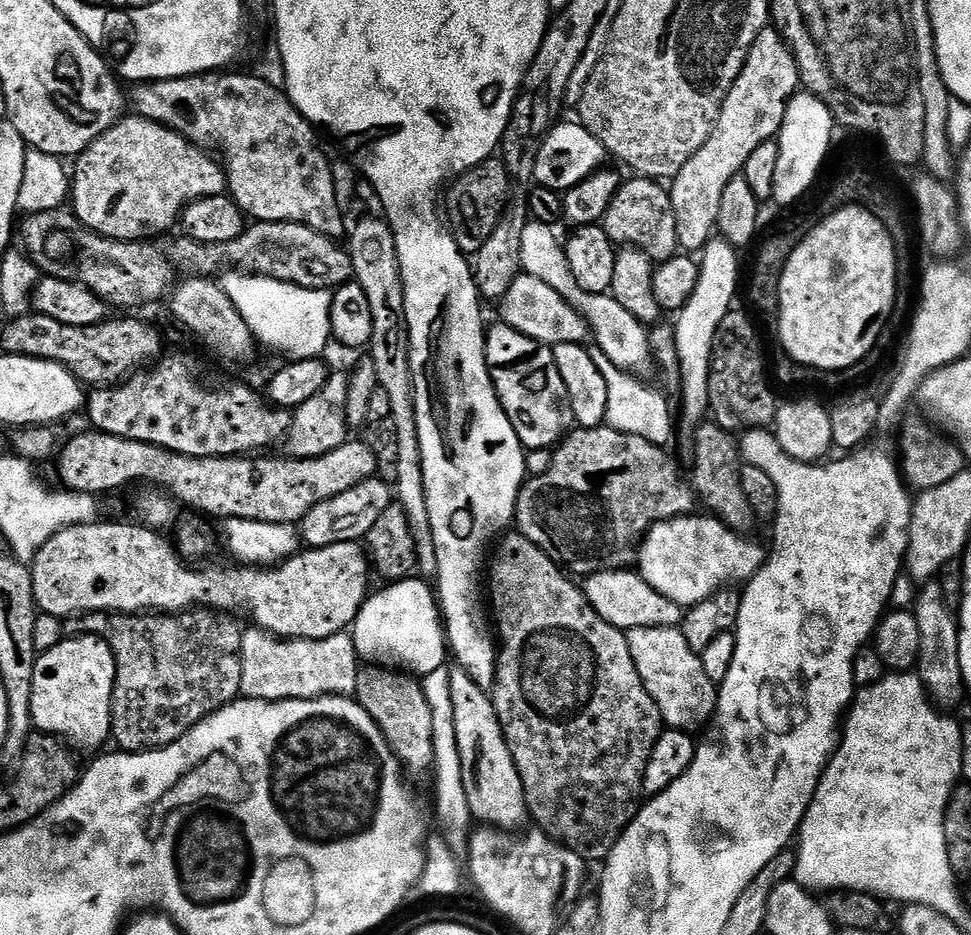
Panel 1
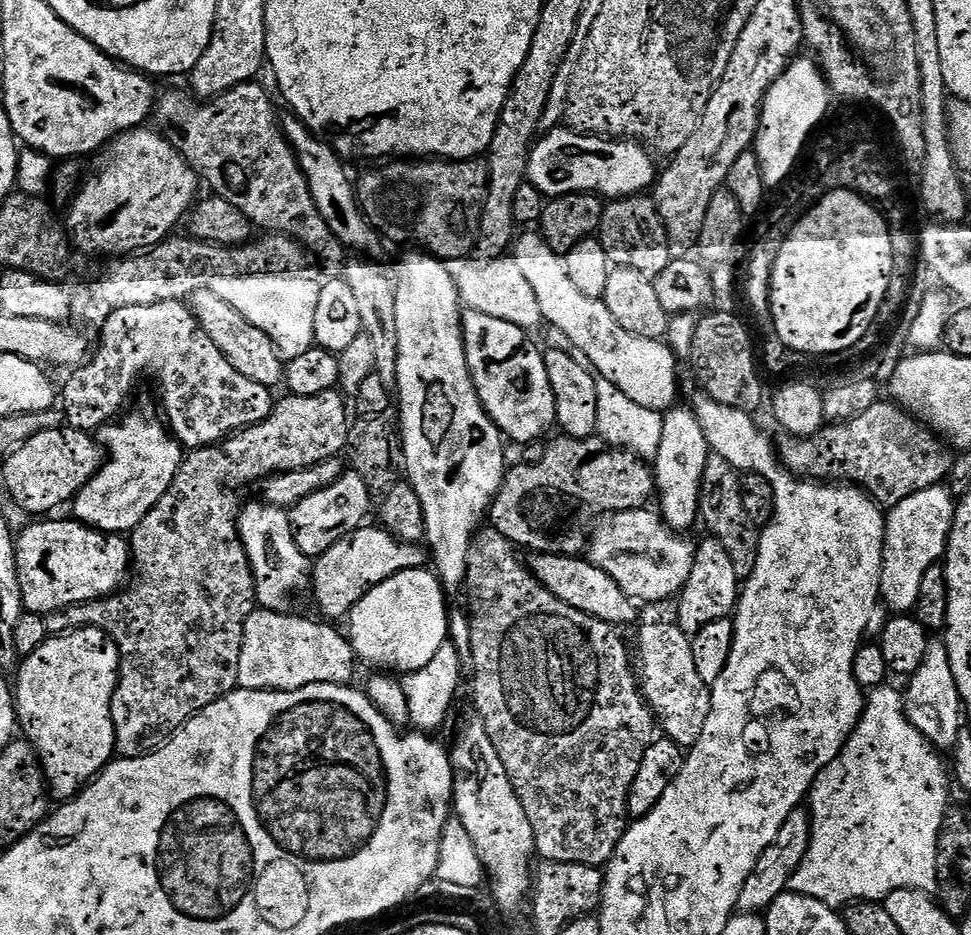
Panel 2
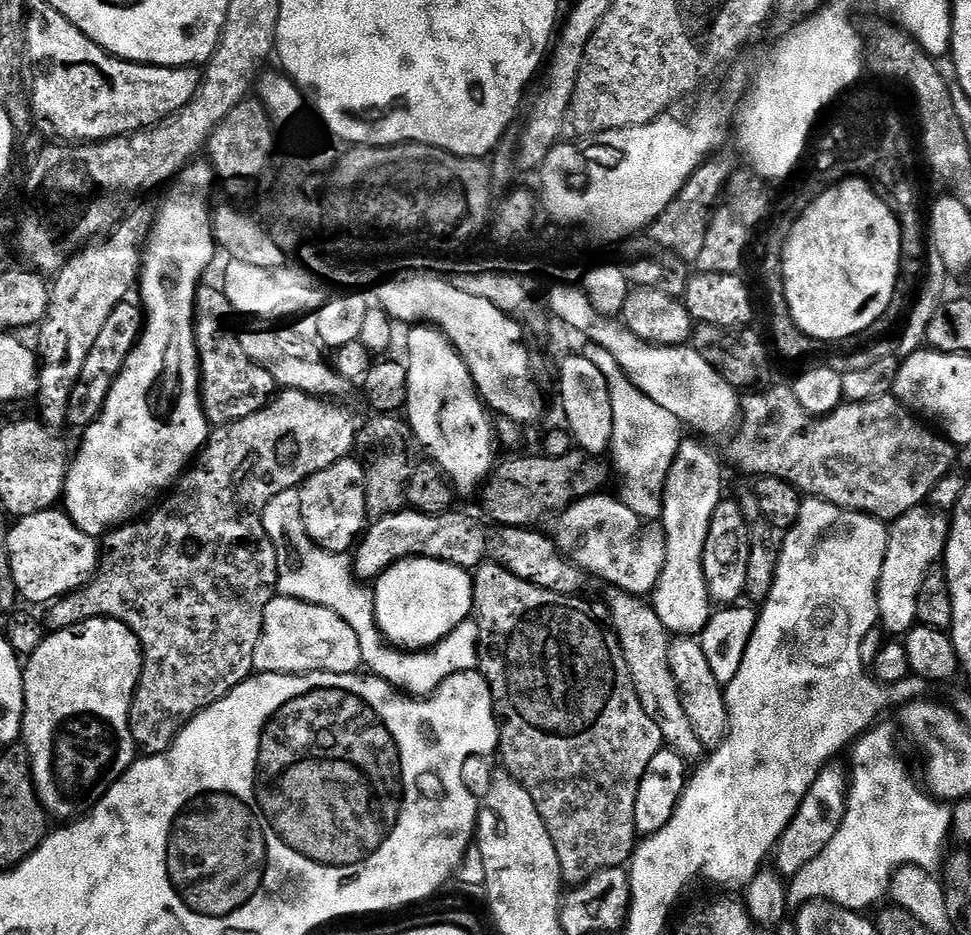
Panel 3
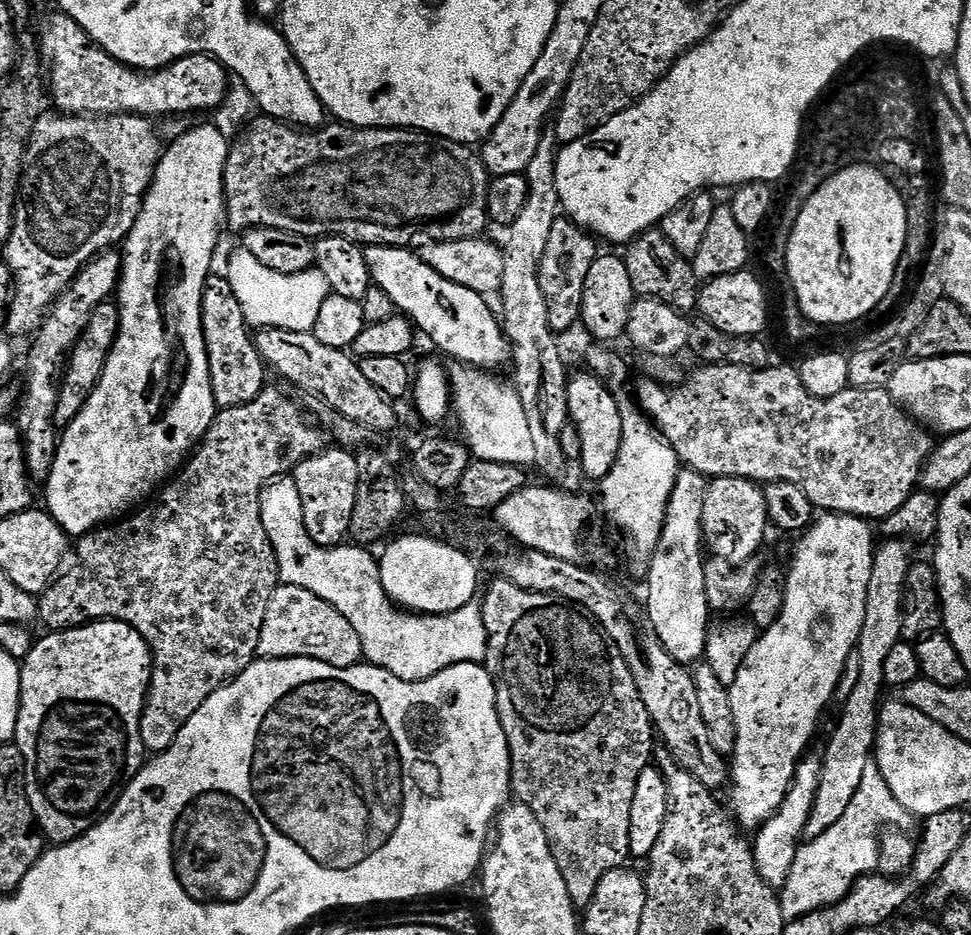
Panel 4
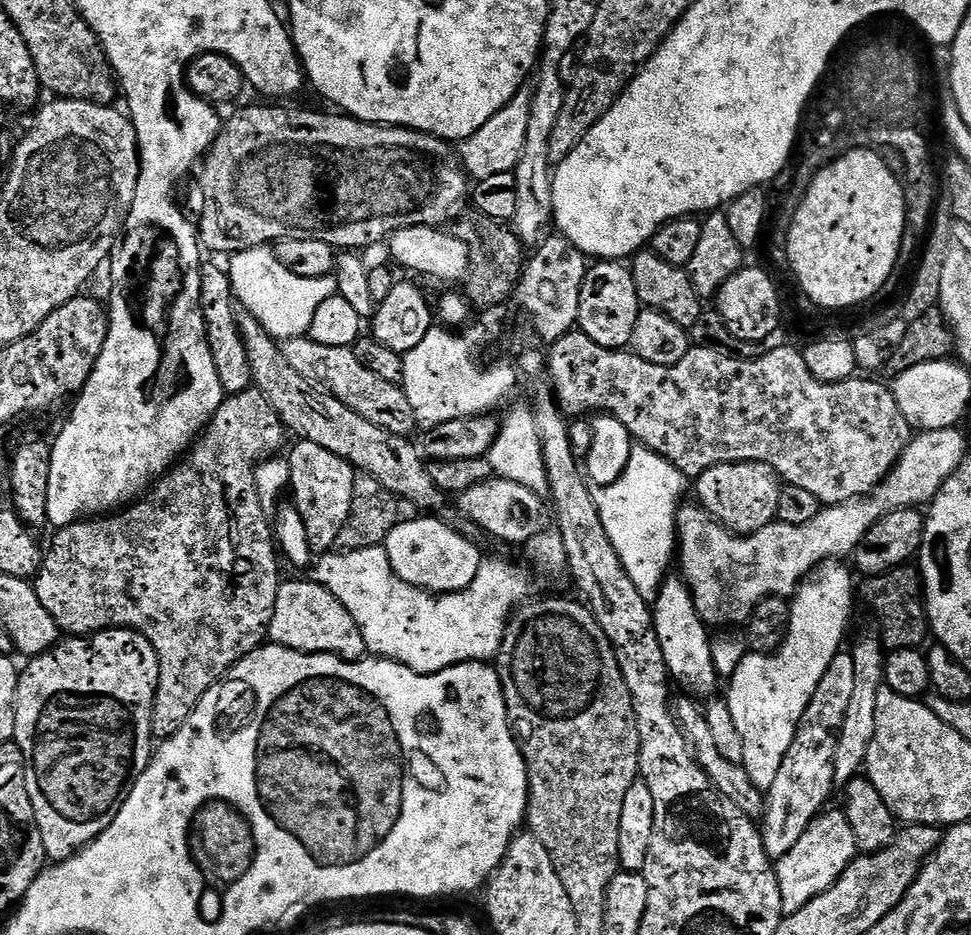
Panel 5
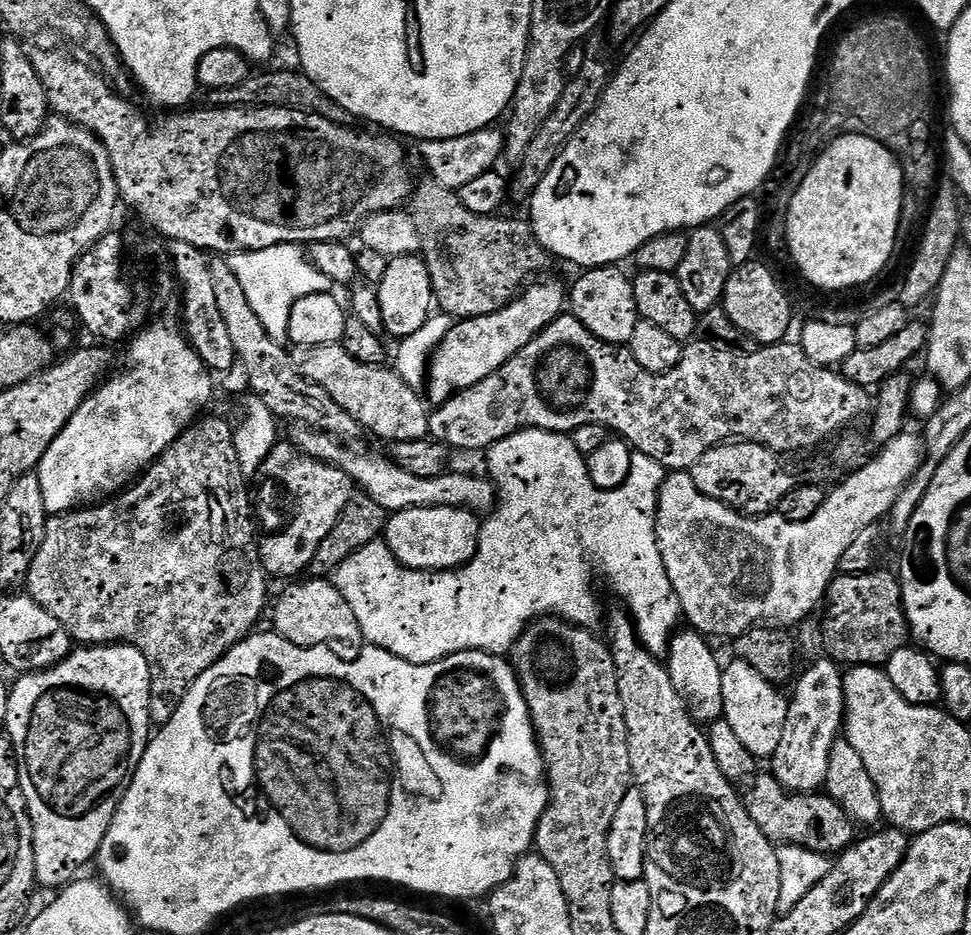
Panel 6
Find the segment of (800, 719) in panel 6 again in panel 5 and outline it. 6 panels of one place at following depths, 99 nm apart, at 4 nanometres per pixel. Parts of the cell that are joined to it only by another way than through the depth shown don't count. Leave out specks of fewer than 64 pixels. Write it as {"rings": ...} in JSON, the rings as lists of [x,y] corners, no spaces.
{"rings":[[[841,650],[818,684],[802,722],[795,732],[794,742],[782,760],[774,783],[766,792],[766,807],[760,826],[763,845],[774,862],[794,848],[812,821],[825,809],[825,802],[835,791],[834,756],[837,753],[839,730],[845,720],[846,707],[854,690],[854,660],[849,651]]]}

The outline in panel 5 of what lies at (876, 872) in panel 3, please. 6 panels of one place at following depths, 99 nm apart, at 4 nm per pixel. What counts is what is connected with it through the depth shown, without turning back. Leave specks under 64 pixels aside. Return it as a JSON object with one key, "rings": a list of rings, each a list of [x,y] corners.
{"rings":[[[828,810],[818,815],[806,832],[802,834],[802,838],[795,843],[794,848],[775,865],[778,886],[782,890],[782,906],[785,913],[802,910],[802,906],[806,906],[806,902],[810,902],[818,894],[830,890],[834,886],[834,882],[838,882],[838,878],[848,869],[850,862],[855,860],[857,855],[858,849],[854,830],[850,828],[850,822],[844,811],[830,812]]]}

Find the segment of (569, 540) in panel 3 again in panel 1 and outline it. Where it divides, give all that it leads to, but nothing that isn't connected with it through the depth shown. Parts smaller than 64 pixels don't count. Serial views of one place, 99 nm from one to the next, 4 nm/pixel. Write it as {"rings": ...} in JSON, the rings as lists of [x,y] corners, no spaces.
{"rings":[[[700,515],[679,516],[655,524],[645,536],[638,553],[640,577],[685,610],[706,602],[706,598],[729,585],[747,585],[766,561],[766,548],[758,541],[739,535],[714,515]]]}

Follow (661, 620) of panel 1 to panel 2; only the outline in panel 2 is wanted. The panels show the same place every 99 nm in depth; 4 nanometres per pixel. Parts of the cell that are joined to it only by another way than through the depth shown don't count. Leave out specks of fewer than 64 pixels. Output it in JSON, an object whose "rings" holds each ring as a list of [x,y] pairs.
{"rings":[[[536,552],[532,557],[532,572],[559,600],[613,626],[628,624],[635,618],[637,601],[626,595],[622,586],[606,570],[594,566],[583,555],[562,556],[559,552]]]}

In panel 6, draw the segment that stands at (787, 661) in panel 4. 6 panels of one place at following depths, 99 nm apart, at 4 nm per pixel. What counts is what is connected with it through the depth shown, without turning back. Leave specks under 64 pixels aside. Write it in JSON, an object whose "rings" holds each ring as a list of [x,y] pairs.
{"rings":[[[733,659],[733,664],[723,669],[722,702],[723,719],[734,726],[734,734],[746,745],[746,750],[757,758],[771,758],[782,739],[785,729],[789,697],[783,696],[781,689],[771,684],[744,659]]]}

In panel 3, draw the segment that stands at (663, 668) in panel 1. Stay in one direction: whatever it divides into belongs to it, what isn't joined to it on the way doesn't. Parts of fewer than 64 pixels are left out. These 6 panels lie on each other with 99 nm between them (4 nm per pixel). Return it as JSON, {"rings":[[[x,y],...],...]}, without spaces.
{"rings":[[[676,638],[669,643],[670,670],[680,687],[680,696],[686,706],[686,718],[690,718],[690,726],[694,726],[694,734],[698,734],[698,742],[702,742],[705,750],[714,750],[728,737],[728,704],[724,700],[725,689],[714,678],[714,670],[710,670],[710,662],[706,662],[706,654],[702,650],[699,639]]]}

